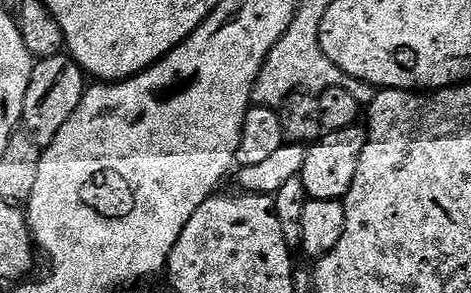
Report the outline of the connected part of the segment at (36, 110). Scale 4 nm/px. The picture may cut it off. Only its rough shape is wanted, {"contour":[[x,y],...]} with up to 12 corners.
{"contour":[[70,54],[36,62],[22,130],[45,149],[81,105]]}

